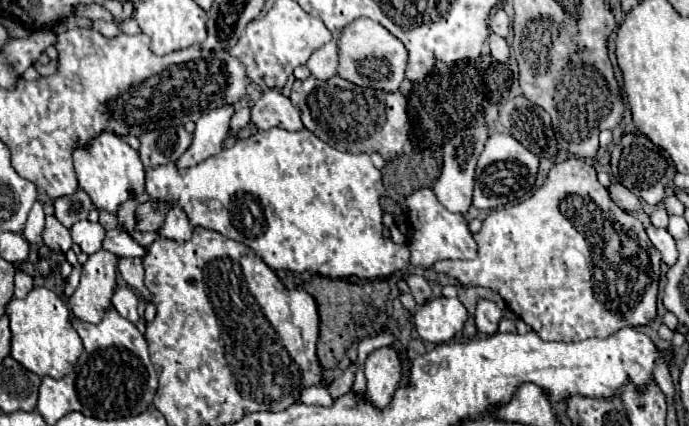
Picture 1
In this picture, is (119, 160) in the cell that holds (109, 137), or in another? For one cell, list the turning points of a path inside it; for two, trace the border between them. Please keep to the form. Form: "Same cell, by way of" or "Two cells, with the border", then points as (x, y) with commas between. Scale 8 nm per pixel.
Same cell, by way of (118, 155)

